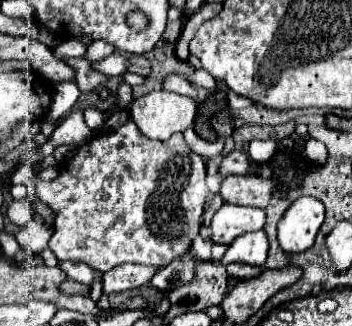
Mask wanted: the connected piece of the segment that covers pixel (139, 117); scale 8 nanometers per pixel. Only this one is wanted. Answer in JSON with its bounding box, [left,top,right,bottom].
[131,89,195,139]

